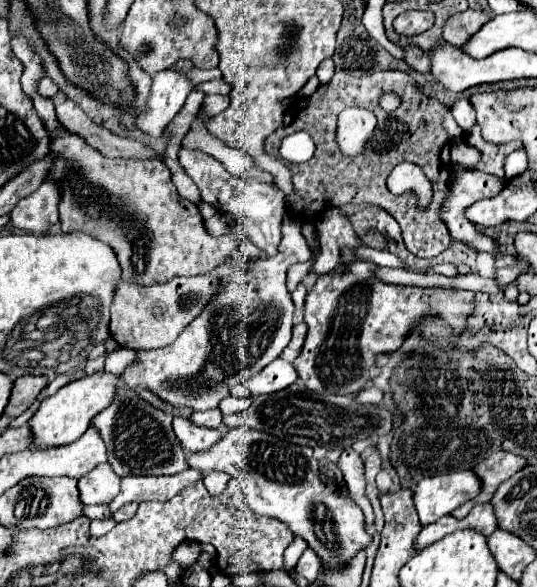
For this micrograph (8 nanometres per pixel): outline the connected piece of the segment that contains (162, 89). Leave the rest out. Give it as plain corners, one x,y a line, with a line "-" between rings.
178,62
178,66
172,66
170,70
158,72
154,76
146,110
136,118
136,126
142,132
158,138
170,124
170,120
182,110
186,96
194,88
190,80
182,76
182,72
190,68
190,62

